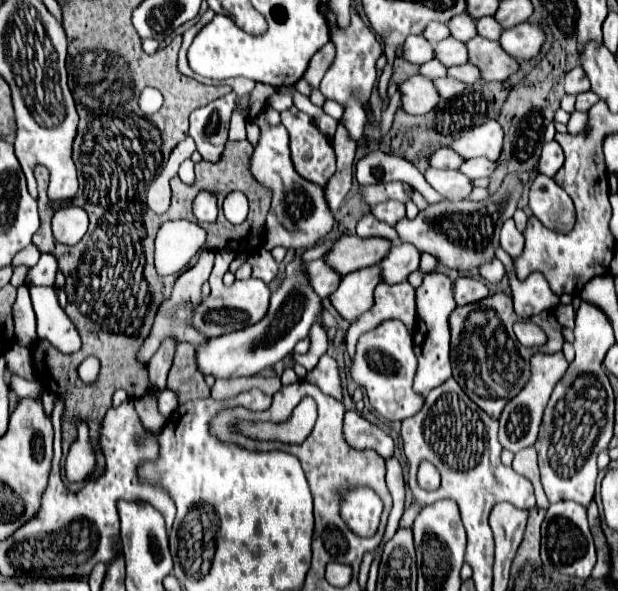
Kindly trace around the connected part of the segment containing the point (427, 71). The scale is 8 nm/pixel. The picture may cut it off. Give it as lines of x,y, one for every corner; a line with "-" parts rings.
433,59
433,61
429,61
429,63
423,63
423,65
421,65
421,75
431,77
431,79
447,77
447,67
445,67
445,65
441,65
437,59

